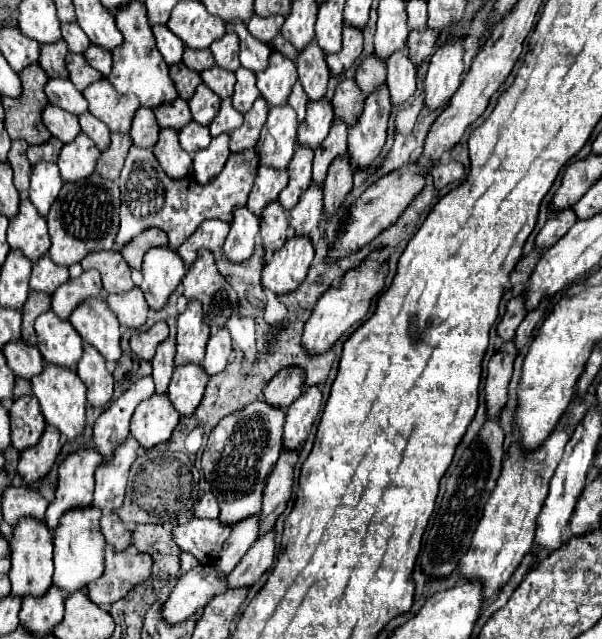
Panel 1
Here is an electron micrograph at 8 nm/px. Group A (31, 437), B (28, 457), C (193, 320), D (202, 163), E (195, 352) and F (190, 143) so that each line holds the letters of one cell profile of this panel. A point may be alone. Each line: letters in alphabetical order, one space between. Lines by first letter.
A
B
C E
D
F

